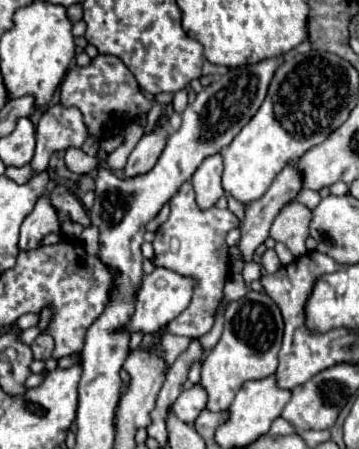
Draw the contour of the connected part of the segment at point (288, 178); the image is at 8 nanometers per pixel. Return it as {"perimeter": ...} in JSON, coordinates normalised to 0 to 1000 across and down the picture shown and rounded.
{"perimeter":[[[808,363],[780,381],[752,421],[719,448],[685,457],[685,483],[669,497],[674,532],[663,541],[680,581],[702,577],[713,550],[741,537],[763,483],[836,425],[841,425],[841,385],[830,385],[825,363]]]}

